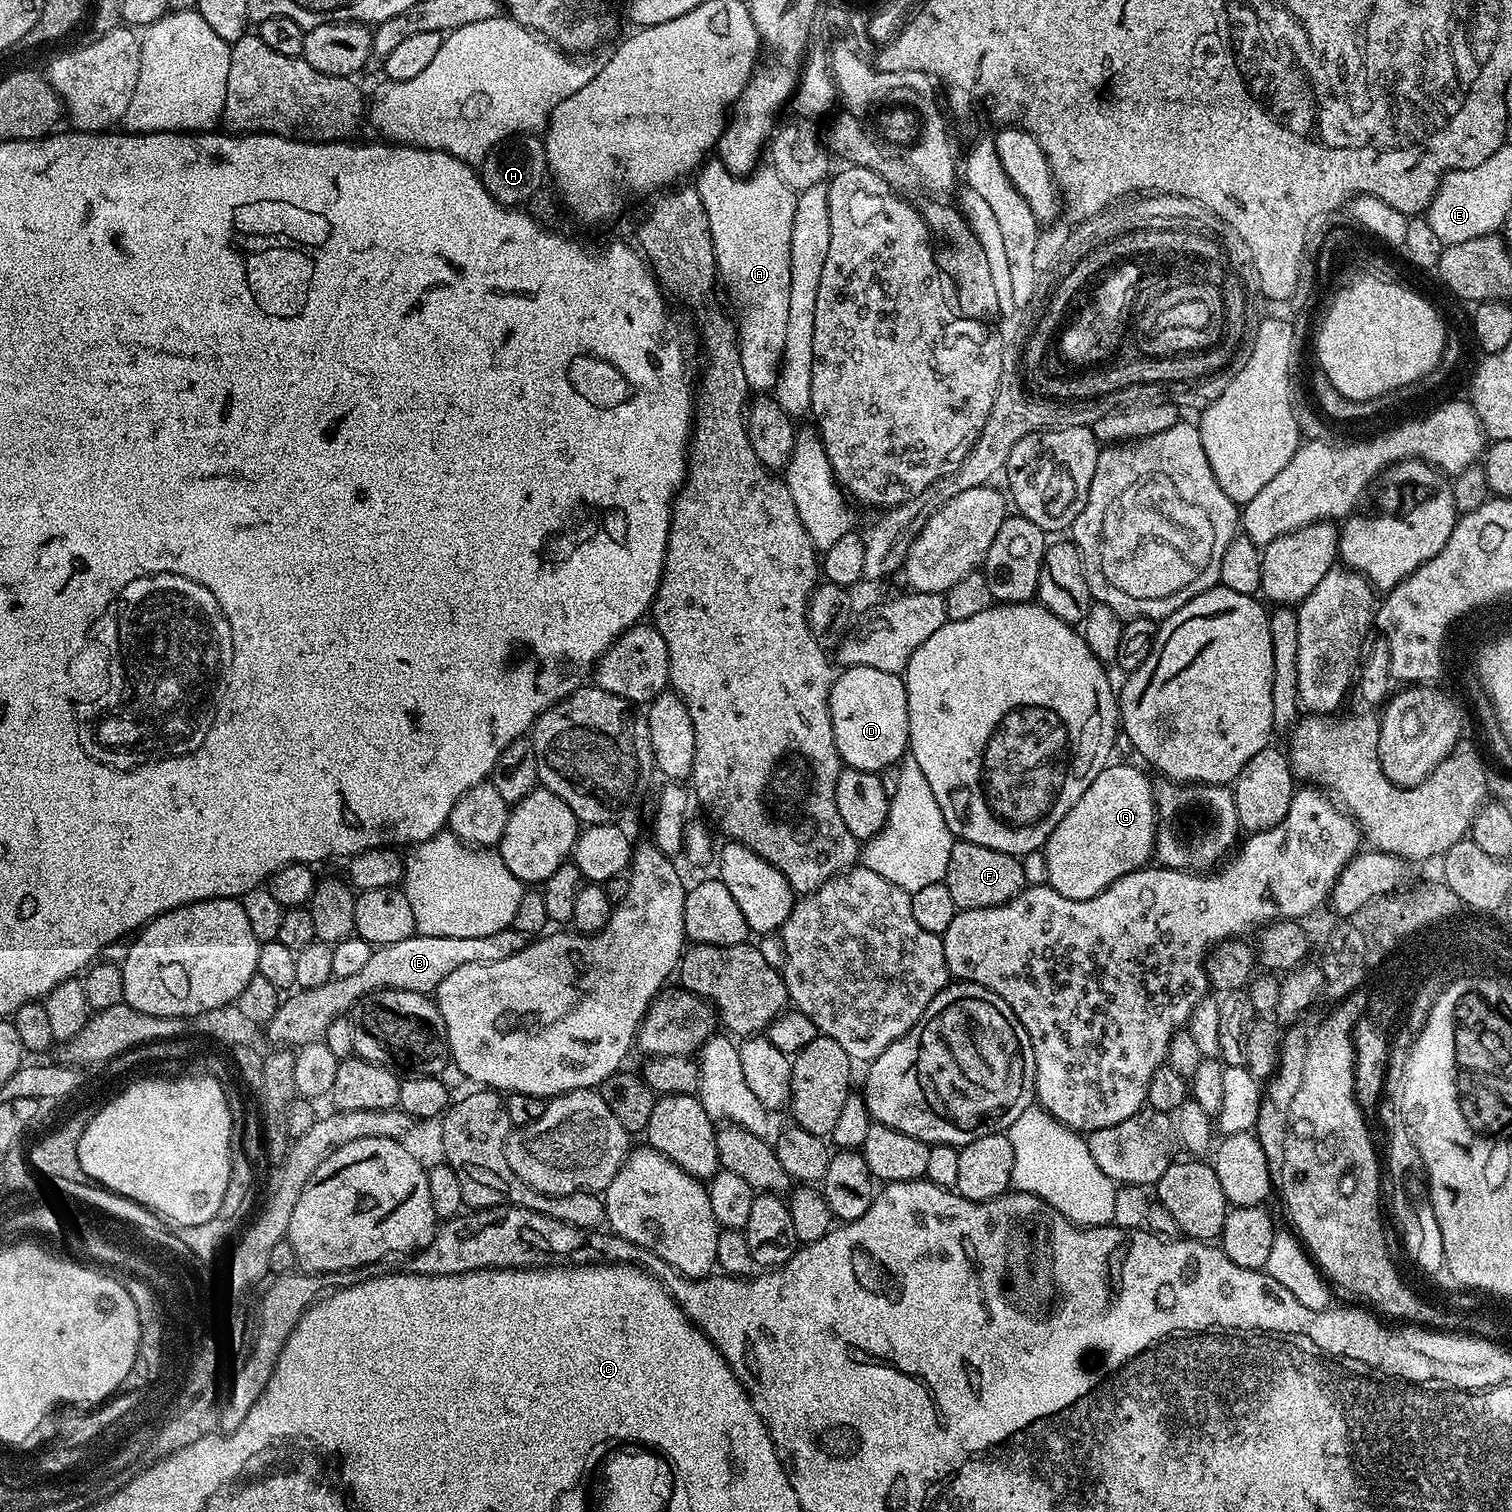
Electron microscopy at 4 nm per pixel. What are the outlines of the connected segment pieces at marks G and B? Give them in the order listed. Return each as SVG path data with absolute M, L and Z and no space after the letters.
M1109 763L1108 767L1100 771L1098 778L1090 782L1086 794L1082 794L1082 798L1078 798L1078 802L1070 806L1070 814L1066 814L1062 822L1058 822L1054 834L1050 834L1050 838L1044 843L1042 855L1048 871L1046 883L1049 888L1058 890L1062 898L1094 898L1106 891L1118 878L1145 867L1153 859L1158 827L1156 794L1153 781L1148 781L1149 773L1143 767L1140 768L1135 768L1132 764Z
M510 927L498 930L495 934L486 934L482 938L442 938L441 936L422 936L419 934L413 934L410 938L402 938L402 942L394 942L393 944L386 944L377 947L371 954L370 959L367 960L366 966L362 966L362 970L358 970L358 974L350 974L350 978L333 978L327 980L322 986L316 986L314 988L306 988L297 991L295 994L297 996L292 996L281 1003L279 1010L274 1014L274 1018L266 1026L266 1032L272 1040L277 1040L276 1044L280 1046L287 1046L292 1050L299 1050L306 1044L315 1044L317 1042L323 1041L324 1035L326 1034L326 1026L330 1026L330 1022L334 1022L340 1016L348 1016L352 1009L364 999L365 996L369 996L371 992L380 992L384 988L393 988L394 990L410 990L411 992L417 992L423 996L435 993L436 988L442 982L442 978L448 977L449 974L454 974L454 970L458 970L458 966L486 966L490 962L502 962L506 958L511 958L513 954L518 954L524 947L530 942L530 936L527 932L519 932L518 929Z

